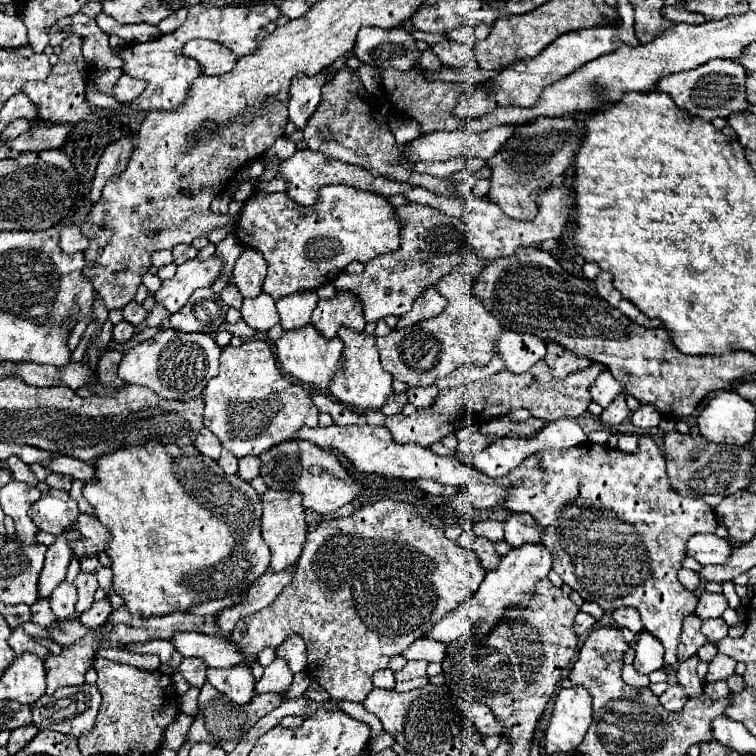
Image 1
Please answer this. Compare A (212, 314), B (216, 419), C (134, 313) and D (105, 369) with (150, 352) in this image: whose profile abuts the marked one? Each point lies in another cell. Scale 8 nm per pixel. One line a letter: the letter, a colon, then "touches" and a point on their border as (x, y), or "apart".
A: touches (188, 332)
B: touches (217, 373)
C: apart
D: touches (117, 370)

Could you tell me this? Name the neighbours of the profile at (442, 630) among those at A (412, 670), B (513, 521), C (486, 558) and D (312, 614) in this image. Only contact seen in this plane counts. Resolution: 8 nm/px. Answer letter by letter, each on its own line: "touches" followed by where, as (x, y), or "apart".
A: apart
B: touches (526, 542)
C: touches (495, 568)
D: touches (455, 607)

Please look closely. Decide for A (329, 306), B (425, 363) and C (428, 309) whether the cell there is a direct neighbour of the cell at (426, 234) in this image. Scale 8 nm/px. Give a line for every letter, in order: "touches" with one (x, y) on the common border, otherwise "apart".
A: touches (360, 301)
B: touches (454, 268)
C: touches (415, 301)

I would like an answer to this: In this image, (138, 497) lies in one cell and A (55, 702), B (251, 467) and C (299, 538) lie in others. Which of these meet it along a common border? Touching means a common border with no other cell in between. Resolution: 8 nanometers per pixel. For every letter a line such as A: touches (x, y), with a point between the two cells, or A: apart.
A: apart
B: touches (242, 478)
C: touches (261, 533)

